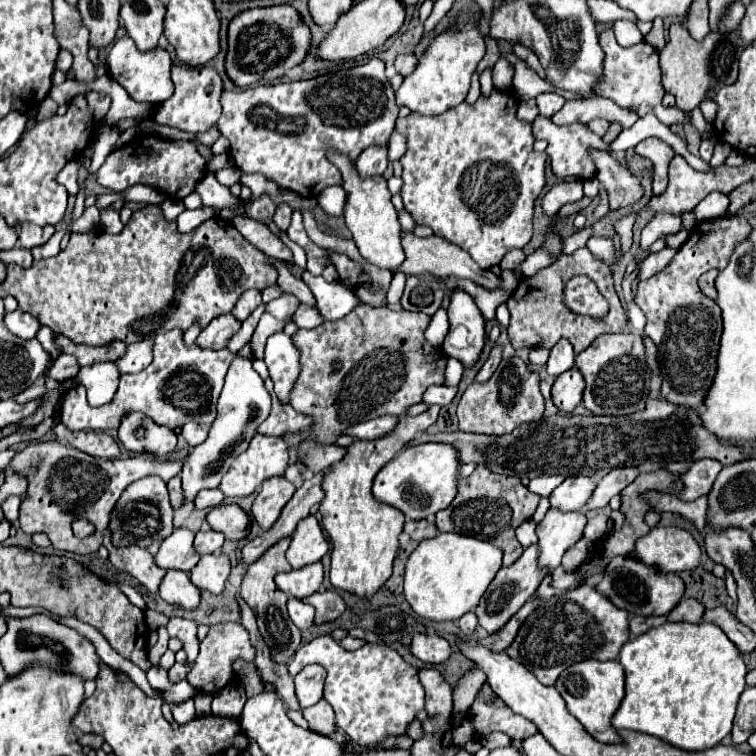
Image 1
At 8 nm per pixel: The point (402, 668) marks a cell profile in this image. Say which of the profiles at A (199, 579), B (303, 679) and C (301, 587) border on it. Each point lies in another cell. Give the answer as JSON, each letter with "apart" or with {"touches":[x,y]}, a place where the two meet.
{"A":"apart","B":{"touches":[325,676]},"C":"apart"}

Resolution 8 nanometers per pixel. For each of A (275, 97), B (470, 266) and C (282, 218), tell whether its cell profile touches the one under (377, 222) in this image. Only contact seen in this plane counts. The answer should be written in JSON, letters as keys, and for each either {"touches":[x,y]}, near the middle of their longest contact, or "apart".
{"A":{"touches":[336,165]},"B":{"touches":[403,251]},"C":"apart"}

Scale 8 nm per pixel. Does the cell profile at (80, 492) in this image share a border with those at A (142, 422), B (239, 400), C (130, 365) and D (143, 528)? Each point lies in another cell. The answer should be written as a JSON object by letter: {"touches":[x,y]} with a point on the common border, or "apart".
{"A":{"touches":[153,455]},"B":{"touches":[181,466]},"C":"apart","D":{"touches":[126,487]}}

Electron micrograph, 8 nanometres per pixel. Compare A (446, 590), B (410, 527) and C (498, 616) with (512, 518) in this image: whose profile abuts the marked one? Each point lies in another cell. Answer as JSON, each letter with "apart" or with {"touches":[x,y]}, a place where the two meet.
{"A":{"touches":[478,538]},"B":{"touches":[435,524]},"C":{"touches":[515,560]}}

